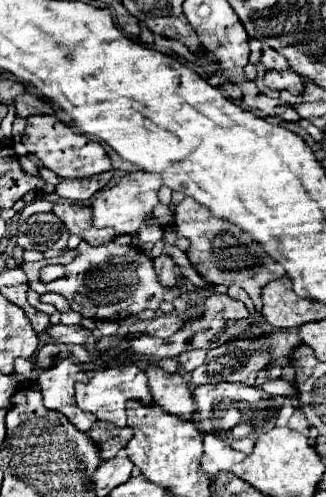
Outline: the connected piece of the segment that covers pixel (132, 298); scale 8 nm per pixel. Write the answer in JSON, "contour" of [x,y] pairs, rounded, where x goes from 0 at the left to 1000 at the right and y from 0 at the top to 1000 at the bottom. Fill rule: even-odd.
{"contour":[[[245,485],[233,501],[202,501],[190,513],[166,521],[129,521],[110,529],[67,529],[74,549],[86,553],[86,573],[98,586],[135,594],[135,590],[178,590],[190,594],[221,626],[239,626],[252,638],[270,642],[313,642],[313,646],[374,646],[399,634],[423,634],[442,622],[479,626],[497,606],[534,606],[552,586],[546,581],[509,581],[485,569],[479,545],[466,541],[454,521],[411,525],[411,497],[405,493],[362,493],[350,485],[282,497],[264,485]],[[135,533],[196,533],[202,553],[190,561],[172,561],[160,569],[123,565],[123,541]],[[227,590],[252,598],[245,610],[227,606]]]}

